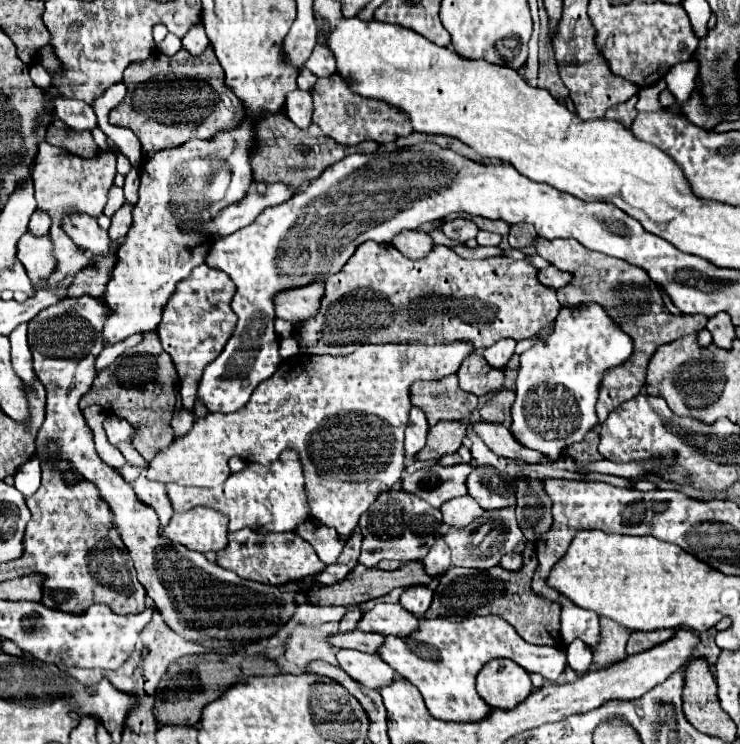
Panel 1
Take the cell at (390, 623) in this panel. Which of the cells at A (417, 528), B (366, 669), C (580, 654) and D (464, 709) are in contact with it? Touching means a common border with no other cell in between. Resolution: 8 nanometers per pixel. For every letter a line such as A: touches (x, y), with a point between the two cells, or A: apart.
A: apart
B: apart
C: apart
D: touches (406, 635)

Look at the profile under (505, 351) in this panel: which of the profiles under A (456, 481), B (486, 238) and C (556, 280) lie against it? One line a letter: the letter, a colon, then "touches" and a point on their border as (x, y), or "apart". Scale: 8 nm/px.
A: apart
B: apart
C: apart

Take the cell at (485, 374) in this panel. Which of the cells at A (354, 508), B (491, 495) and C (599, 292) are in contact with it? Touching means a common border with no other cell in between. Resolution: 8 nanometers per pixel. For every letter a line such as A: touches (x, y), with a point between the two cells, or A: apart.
A: touches (462, 361)
B: apart
C: apart

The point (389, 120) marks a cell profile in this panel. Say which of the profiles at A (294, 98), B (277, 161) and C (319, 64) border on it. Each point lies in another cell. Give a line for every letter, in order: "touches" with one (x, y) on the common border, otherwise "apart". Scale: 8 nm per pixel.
A: touches (313, 105)
B: touches (339, 142)
C: touches (327, 76)

